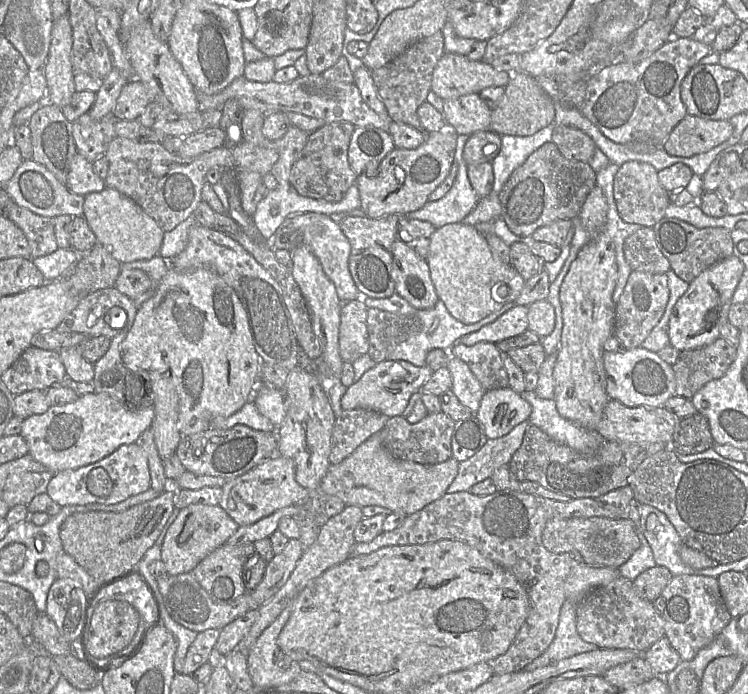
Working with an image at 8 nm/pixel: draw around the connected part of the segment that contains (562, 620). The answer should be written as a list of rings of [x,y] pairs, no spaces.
[[[566,598],[560,611],[559,623],[553,641],[540,656],[522,670],[533,671],[576,654],[599,648],[593,643],[584,641],[577,632],[576,607],[577,603]]]

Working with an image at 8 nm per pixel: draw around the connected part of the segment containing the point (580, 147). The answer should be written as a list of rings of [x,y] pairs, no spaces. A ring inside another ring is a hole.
[[[564,125],[554,127],[552,142],[566,159],[587,163],[597,148],[592,138],[586,133]]]

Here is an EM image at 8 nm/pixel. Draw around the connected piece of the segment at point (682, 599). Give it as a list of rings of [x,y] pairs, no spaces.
[[[673,576],[652,603],[664,622],[665,636],[683,661],[691,661],[699,650],[712,643],[732,618],[722,599],[718,579],[712,576]]]

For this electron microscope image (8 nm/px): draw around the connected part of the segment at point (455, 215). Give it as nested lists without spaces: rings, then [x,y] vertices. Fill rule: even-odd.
[[[468,135],[457,136],[455,157],[458,162],[457,174],[451,189],[441,199],[430,202],[414,212],[407,214],[410,219],[430,222],[435,228],[447,224],[459,223],[471,213],[479,202],[475,190],[467,175],[467,165],[463,158],[465,143]]]

